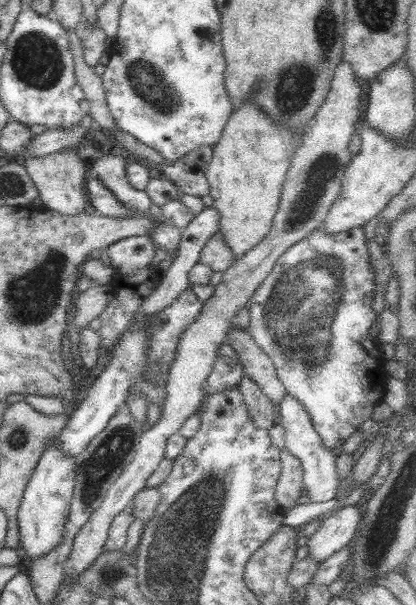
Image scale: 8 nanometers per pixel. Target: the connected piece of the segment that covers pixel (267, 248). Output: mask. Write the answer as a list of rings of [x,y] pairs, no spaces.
[[[341,59],[341,62],[337,64],[335,72],[333,72],[333,80],[329,85],[329,92],[327,92],[327,98],[323,101],[321,107],[314,116],[311,127],[304,132],[302,136],[302,142],[297,149],[294,150],[293,157],[291,157],[291,167],[287,172],[287,178],[281,191],[281,198],[277,214],[273,218],[272,230],[256,245],[253,249],[247,251],[240,258],[234,260],[234,262],[222,272],[221,282],[216,285],[214,292],[209,299],[206,299],[202,305],[199,319],[195,323],[191,323],[187,327],[186,331],[181,334],[178,346],[176,347],[176,354],[169,366],[169,375],[165,384],[166,399],[162,405],[161,417],[157,423],[148,428],[142,433],[141,439],[139,439],[136,448],[135,457],[131,460],[127,467],[123,468],[121,477],[117,479],[113,485],[107,490],[103,501],[99,504],[99,507],[92,511],[89,520],[83,528],[79,530],[75,540],[73,540],[73,550],[65,562],[64,570],[66,575],[63,581],[69,581],[73,583],[78,575],[87,570],[87,567],[91,567],[95,563],[95,559],[99,558],[104,550],[105,543],[108,539],[109,529],[113,519],[119,515],[119,512],[127,509],[132,505],[135,494],[138,494],[141,489],[146,486],[147,480],[151,477],[151,474],[156,470],[156,467],[160,464],[162,459],[165,459],[166,441],[174,434],[177,433],[181,426],[185,423],[186,419],[189,419],[194,413],[198,411],[198,407],[202,403],[204,398],[204,387],[206,386],[206,379],[209,373],[213,371],[213,366],[218,356],[218,349],[223,342],[226,341],[228,336],[229,326],[231,326],[231,320],[233,316],[241,311],[251,297],[255,293],[255,290],[264,282],[266,277],[271,273],[272,267],[275,262],[291,247],[295,246],[298,241],[305,239],[313,230],[317,230],[323,223],[323,220],[330,212],[331,206],[341,192],[341,184],[343,184],[343,176],[345,176],[345,170],[351,163],[352,153],[349,151],[349,144],[353,134],[358,130],[360,124],[359,107],[361,107],[361,85],[357,82],[357,76],[353,72],[353,68]]]

